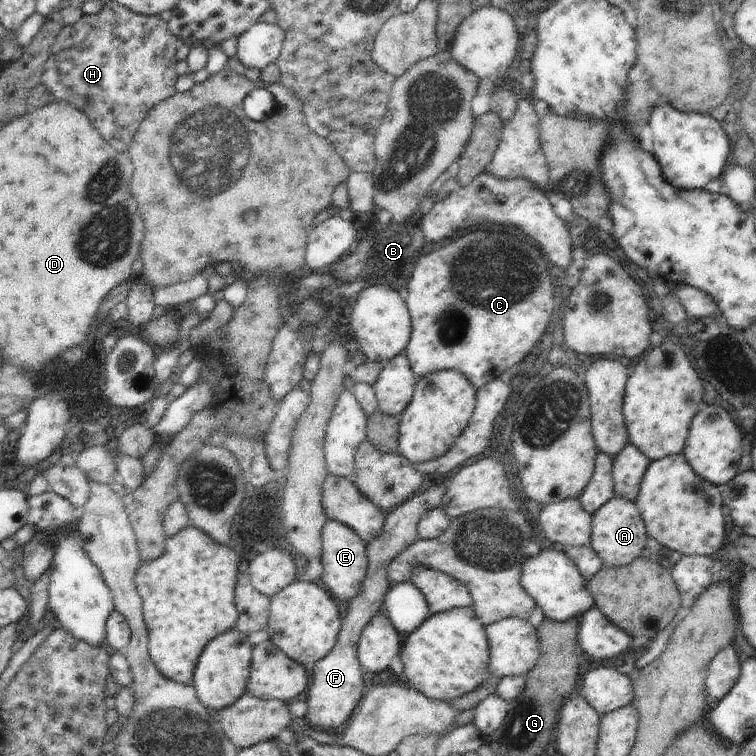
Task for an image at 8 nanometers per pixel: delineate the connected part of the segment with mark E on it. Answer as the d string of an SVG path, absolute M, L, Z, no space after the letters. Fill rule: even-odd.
M328 520L321 532L323 566L322 586L333 596L350 604L360 594L369 565L367 545L348 525L340 521Z

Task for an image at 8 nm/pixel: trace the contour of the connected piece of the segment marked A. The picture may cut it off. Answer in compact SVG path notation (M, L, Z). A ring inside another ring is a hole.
M612 497L593 514L591 537L590 546L603 560L603 564L621 567L634 562L643 554L650 536L636 503L622 497Z

